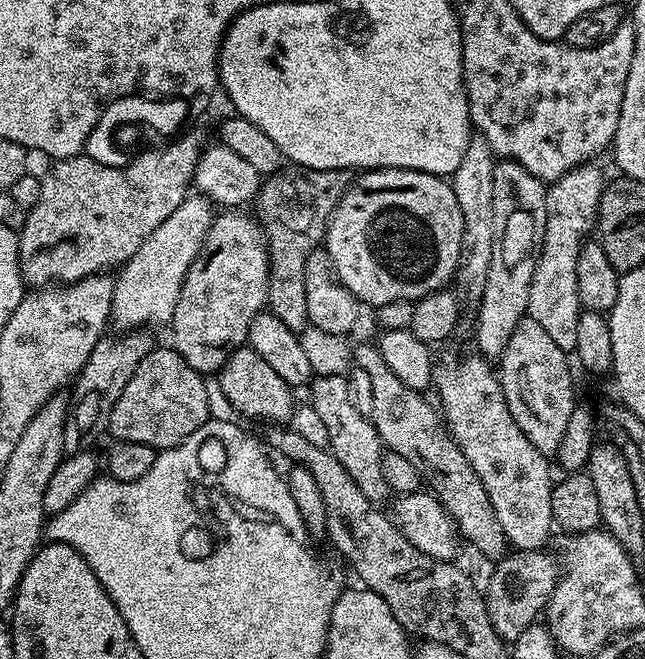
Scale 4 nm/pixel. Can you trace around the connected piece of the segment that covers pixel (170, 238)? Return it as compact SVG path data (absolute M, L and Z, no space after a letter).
M199 194L185 196L178 210L174 210L174 214L170 214L170 218L166 218L166 222L162 222L162 226L158 226L158 230L154 230L154 234L150 234L150 238L146 238L146 242L142 242L138 251L119 269L120 278L118 276L114 282L116 290L110 317L113 325L117 324L120 330L140 330L145 326L152 326L148 324L167 325L171 321L178 294L182 290L182 282L186 278L186 270L190 270L194 258L199 254L213 219L214 205L208 197Z

